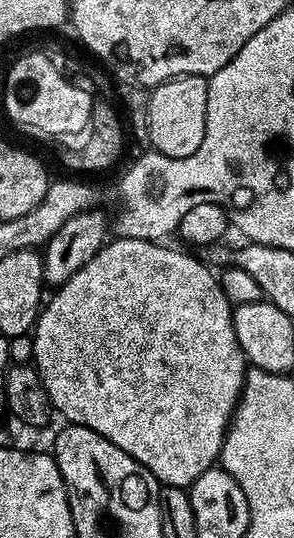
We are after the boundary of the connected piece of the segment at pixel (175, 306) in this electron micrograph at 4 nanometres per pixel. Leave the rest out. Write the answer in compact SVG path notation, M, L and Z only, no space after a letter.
M113 238L106 243L104 248L101 248L96 254L95 258L91 258L91 262L87 262L80 268L75 275L56 289L57 292L53 297L48 297L47 303L42 307L37 323L31 333L33 338L33 364L37 369L37 373L41 375L42 382L45 383L45 389L49 395L49 400L53 404L54 409L58 413L61 412L66 417L64 418L71 424L82 424L91 430L95 430L95 434L99 434L103 438L107 438L107 442L111 442L115 446L119 446L119 450L123 450L127 454L131 454L131 458L135 458L135 462L139 462L147 470L151 470L151 474L162 485L170 488L184 488L188 489L189 485L195 482L195 478L199 478L199 474L203 474L208 468L214 467L218 463L221 455L221 447L225 441L225 434L229 431L229 426L233 418L233 411L237 408L237 399L241 396L241 387L245 385L245 373L247 371L247 361L241 352L239 342L235 338L235 326L233 325L233 308L225 303L225 295L221 289L221 281L215 275L212 267L200 264L193 256L188 256L185 252L180 252L177 248L164 248L166 245L161 242L150 242L148 240L122 240L120 238Z

